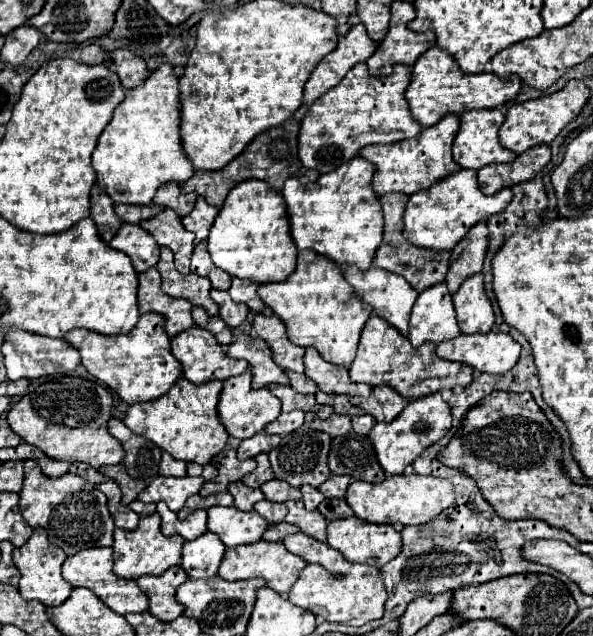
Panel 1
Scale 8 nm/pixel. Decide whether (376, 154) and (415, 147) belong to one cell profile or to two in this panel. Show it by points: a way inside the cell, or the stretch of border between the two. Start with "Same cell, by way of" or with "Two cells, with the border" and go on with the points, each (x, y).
Same cell, by way of (389, 158), (407, 159)

